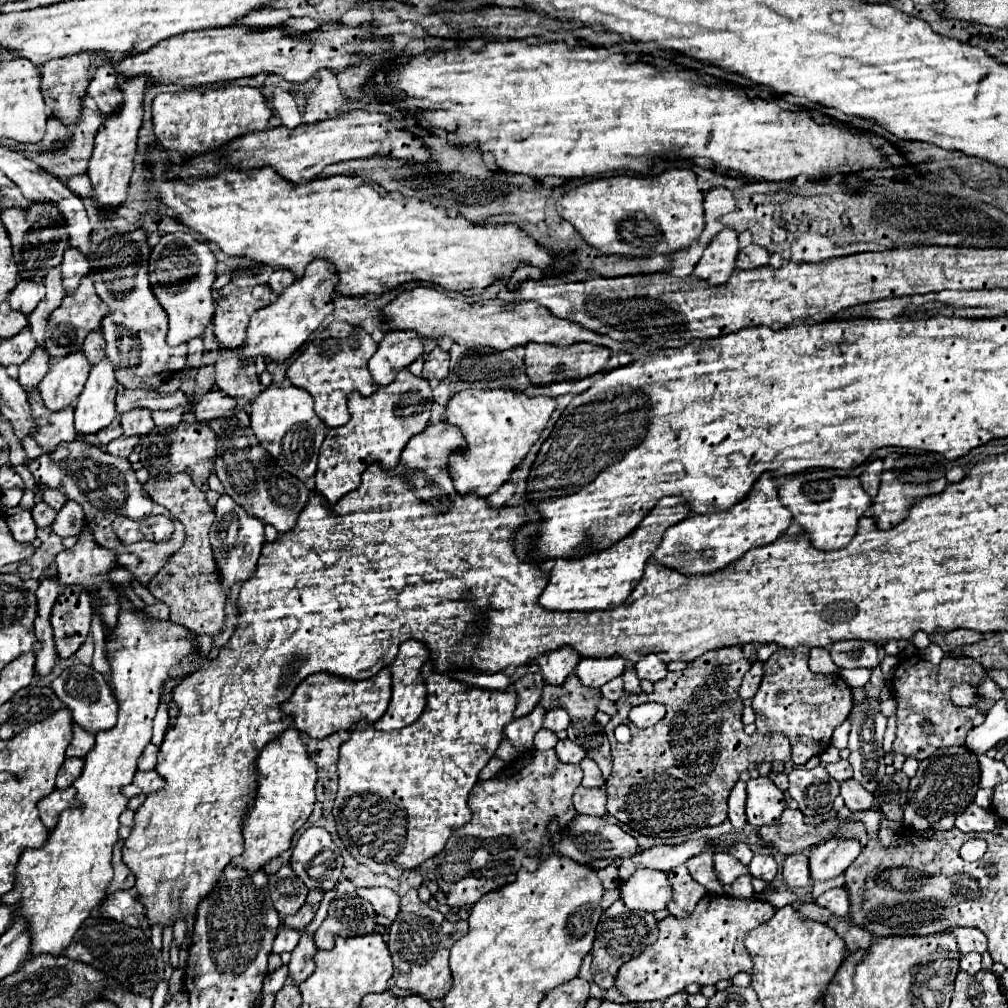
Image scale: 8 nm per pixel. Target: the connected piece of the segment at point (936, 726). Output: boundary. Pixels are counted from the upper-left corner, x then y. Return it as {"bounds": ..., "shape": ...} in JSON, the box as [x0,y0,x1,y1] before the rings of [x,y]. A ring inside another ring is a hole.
{"bounds":[892,655,986,761],"shape":[[[912,655],[900,661],[892,687],[896,693],[896,741],[894,741],[894,753],[900,753],[904,757],[914,757],[918,761],[928,759],[934,755],[940,747],[952,747],[962,745],[968,731],[974,727],[972,719],[978,713],[976,707],[956,707],[950,701],[950,687],[958,681],[966,681],[970,685],[976,685],[980,677],[986,675],[986,669],[976,663],[976,659],[970,657],[950,657],[946,655],[940,665],[932,665],[930,661]],[[922,723],[932,723],[932,733],[922,731]]]}

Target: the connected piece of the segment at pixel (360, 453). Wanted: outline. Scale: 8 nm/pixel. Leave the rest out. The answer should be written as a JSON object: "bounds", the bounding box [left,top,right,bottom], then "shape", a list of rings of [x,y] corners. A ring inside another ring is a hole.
{"bounds":[314,369,432,507],"shape":[[[406,369],[398,373],[394,383],[378,387],[370,397],[352,393],[348,401],[352,419],[348,421],[348,425],[328,429],[328,435],[320,449],[318,471],[314,475],[316,493],[320,493],[332,507],[340,497],[360,487],[360,475],[368,465],[378,463],[380,467],[384,467],[384,471],[396,467],[406,443],[414,435],[424,431],[430,421],[432,389],[426,379],[418,379]]]}

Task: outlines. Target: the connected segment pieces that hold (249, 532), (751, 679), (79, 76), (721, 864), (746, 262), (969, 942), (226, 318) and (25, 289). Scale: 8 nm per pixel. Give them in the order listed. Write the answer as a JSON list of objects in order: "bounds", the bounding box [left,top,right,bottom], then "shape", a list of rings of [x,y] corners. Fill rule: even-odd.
[{"bounds":[210,495,266,597],"shape":[[[222,495],[218,499],[214,513],[216,513],[216,519],[210,527],[210,543],[212,543],[212,551],[214,551],[216,571],[218,571],[218,577],[226,591],[226,597],[228,597],[236,583],[242,583],[248,577],[252,577],[252,571],[256,569],[256,561],[260,557],[262,545],[266,543],[266,537],[264,537],[264,525],[258,519],[250,517],[228,495]]]},{"bounds":[740,661,762,699],"shape":[[[756,661],[756,663],[752,663],[750,671],[744,675],[744,681],[740,685],[740,697],[752,699],[760,687],[760,681],[762,681],[762,663]]]},{"bounds":[42,53,92,127],"shape":[[[78,53],[64,59],[54,59],[46,65],[42,65],[42,95],[52,111],[54,117],[58,117],[66,127],[78,123],[82,115],[82,97],[86,97],[86,89],[92,77],[92,55],[90,53]]]},{"bounds":[714,853,748,883],"shape":[[[714,853],[714,871],[716,871],[716,879],[720,883],[734,883],[736,877],[740,877],[748,867],[738,863],[736,859],[732,859],[730,853]]]},{"bounds":[736,243,770,269],"shape":[[[750,243],[748,247],[744,247],[744,249],[738,253],[736,267],[738,267],[738,269],[756,269],[756,267],[768,265],[768,259],[770,259],[770,253],[768,253],[764,247]]]},{"bounds":[950,927,986,955],"shape":[[[954,927],[950,933],[954,933],[956,943],[958,943],[958,951],[962,955],[966,955],[970,951],[986,951],[986,935],[980,929]]]},{"bounds":[214,271,272,349],"shape":[[[240,271],[234,275],[234,281],[226,285],[216,299],[214,313],[214,335],[222,349],[238,349],[246,337],[246,325],[254,311],[272,303],[272,291],[268,285],[258,285],[254,279],[254,271]]]},{"bounds":[8,281,44,315],"shape":[[[20,281],[14,287],[14,291],[8,295],[10,307],[24,315],[30,315],[40,303],[40,299],[44,299],[44,285],[32,281]]]}]

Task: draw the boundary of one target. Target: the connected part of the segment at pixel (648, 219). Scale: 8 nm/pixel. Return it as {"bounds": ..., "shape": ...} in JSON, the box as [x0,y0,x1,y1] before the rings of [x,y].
{"bounds":[556,169,704,257],"shape":[[[668,169],[656,177],[630,177],[616,175],[606,179],[596,179],[566,191],[558,203],[556,211],[562,219],[570,221],[576,231],[586,239],[590,247],[600,249],[602,253],[630,255],[630,257],[650,257],[650,255],[668,255],[692,243],[704,231],[704,196],[698,189],[696,173],[690,169]]]}

